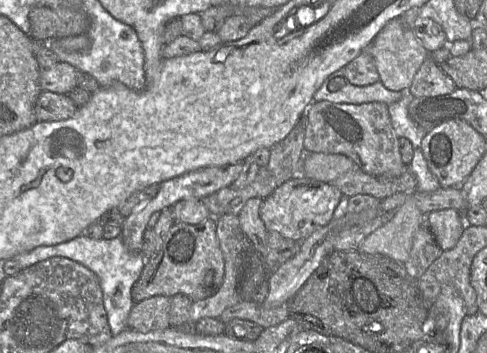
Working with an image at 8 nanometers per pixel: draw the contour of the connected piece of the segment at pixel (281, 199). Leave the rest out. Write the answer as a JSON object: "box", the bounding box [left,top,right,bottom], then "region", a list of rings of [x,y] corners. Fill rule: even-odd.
{"box":[260,175,342,242],"region":[[[296,175],[263,199],[260,217],[269,232],[277,232],[285,238],[301,242],[331,222],[342,196],[341,191],[331,183]]]}

